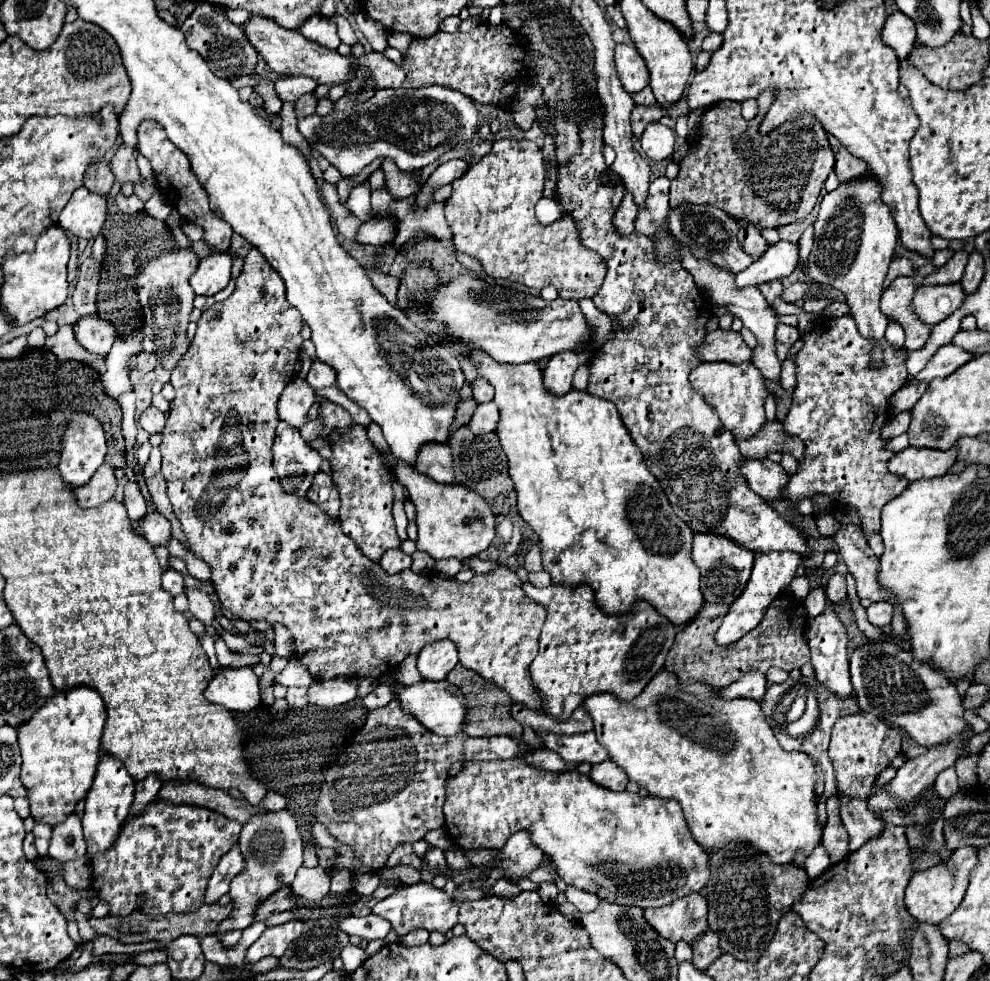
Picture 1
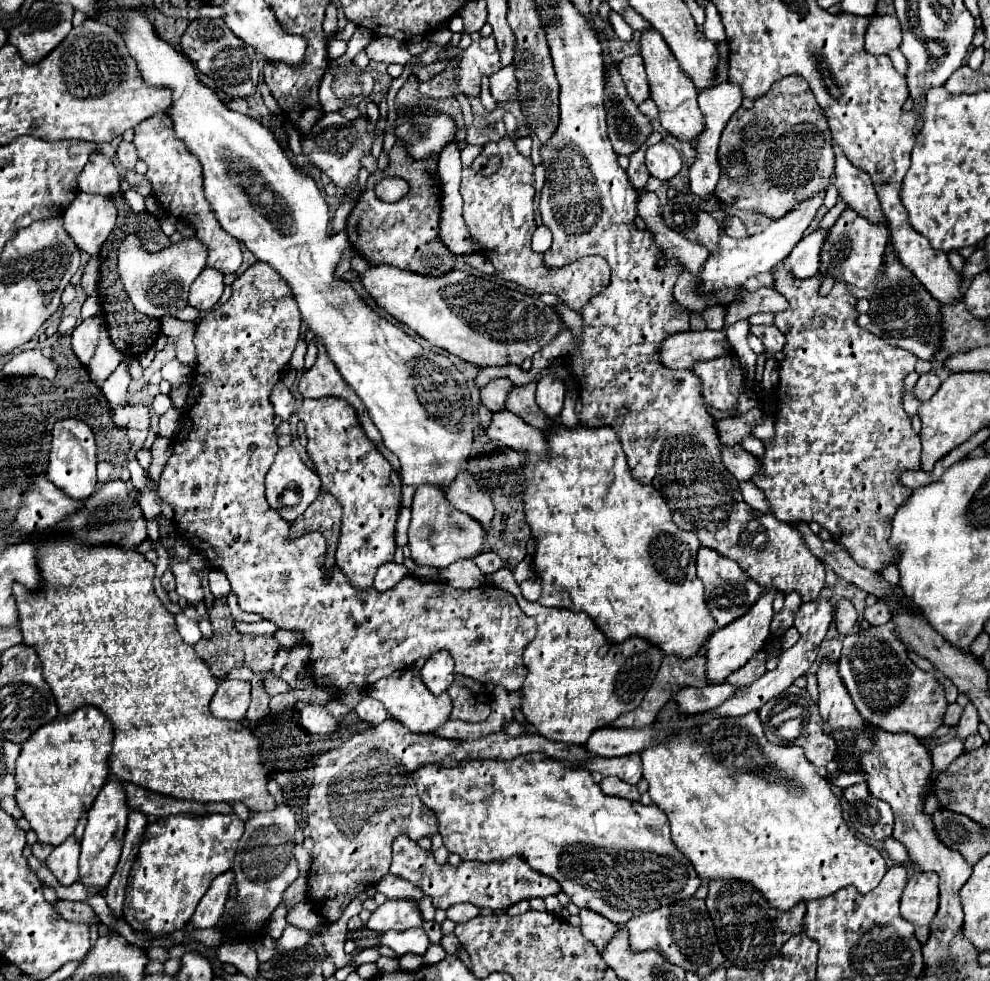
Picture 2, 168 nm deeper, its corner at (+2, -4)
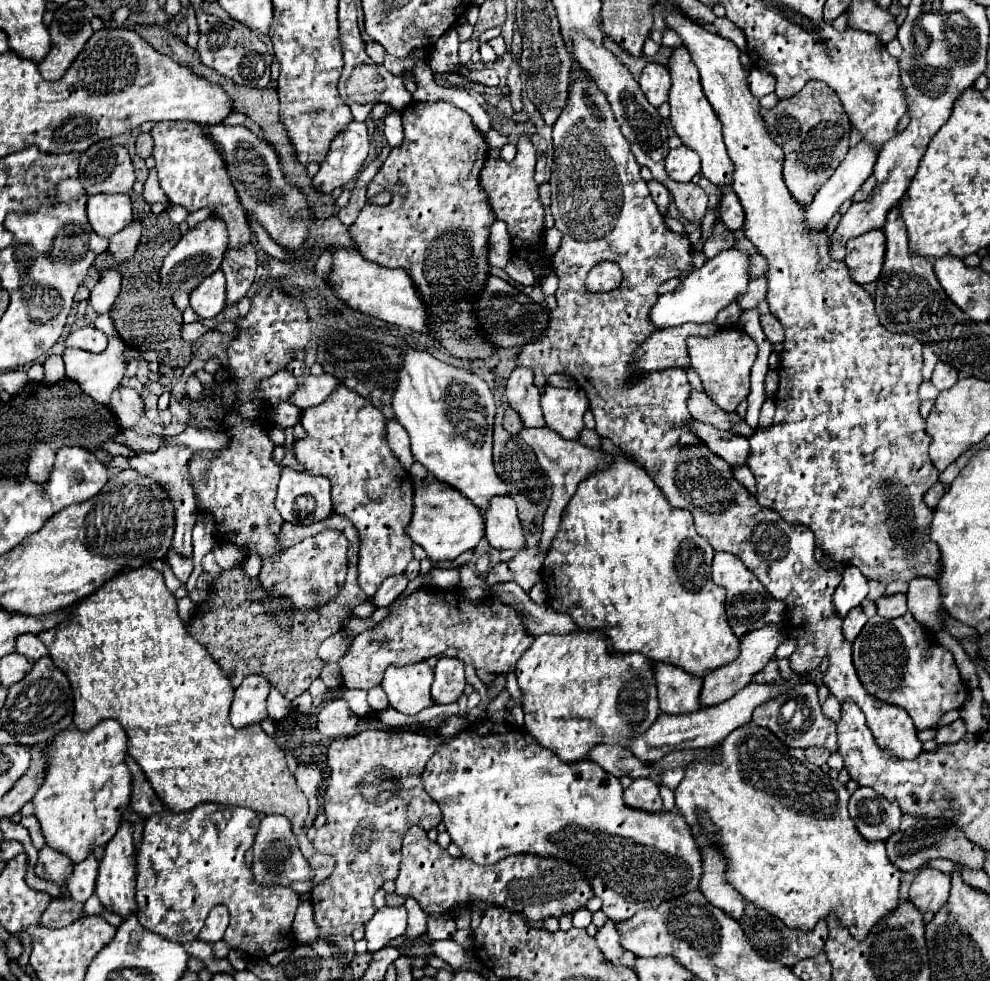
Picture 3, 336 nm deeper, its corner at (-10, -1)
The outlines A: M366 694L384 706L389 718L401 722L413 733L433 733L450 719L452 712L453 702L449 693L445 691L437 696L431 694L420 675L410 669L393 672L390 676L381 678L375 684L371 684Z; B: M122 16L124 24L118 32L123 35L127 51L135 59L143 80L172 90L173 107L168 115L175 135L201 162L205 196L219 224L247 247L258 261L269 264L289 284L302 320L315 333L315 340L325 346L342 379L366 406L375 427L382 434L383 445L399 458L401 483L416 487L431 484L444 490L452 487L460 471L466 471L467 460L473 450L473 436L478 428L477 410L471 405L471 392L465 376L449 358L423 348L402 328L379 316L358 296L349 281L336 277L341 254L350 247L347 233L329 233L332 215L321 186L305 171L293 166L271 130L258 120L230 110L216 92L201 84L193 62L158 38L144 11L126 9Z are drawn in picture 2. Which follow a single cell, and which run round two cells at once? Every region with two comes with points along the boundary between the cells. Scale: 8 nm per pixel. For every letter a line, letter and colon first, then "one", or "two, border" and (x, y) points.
A: one
B: one

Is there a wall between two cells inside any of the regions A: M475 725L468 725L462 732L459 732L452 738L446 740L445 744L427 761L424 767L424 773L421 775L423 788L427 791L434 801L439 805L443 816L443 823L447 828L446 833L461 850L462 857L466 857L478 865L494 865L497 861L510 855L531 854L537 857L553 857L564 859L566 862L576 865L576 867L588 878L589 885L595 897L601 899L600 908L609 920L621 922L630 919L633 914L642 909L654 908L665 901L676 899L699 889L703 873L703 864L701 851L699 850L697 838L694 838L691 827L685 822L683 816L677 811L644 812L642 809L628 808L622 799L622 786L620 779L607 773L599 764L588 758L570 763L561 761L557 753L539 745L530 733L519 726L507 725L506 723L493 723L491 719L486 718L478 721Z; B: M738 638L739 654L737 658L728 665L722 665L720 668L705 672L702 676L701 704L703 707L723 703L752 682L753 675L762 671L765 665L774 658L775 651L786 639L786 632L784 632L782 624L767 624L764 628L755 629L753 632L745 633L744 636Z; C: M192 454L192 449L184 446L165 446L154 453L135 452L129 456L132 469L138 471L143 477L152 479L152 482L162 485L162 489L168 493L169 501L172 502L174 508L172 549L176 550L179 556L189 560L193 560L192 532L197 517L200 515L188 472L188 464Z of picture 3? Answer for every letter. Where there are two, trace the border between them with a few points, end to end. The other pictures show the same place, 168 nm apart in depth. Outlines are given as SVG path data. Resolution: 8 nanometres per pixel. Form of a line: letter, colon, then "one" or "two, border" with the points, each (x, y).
A: one
B: one
C: one

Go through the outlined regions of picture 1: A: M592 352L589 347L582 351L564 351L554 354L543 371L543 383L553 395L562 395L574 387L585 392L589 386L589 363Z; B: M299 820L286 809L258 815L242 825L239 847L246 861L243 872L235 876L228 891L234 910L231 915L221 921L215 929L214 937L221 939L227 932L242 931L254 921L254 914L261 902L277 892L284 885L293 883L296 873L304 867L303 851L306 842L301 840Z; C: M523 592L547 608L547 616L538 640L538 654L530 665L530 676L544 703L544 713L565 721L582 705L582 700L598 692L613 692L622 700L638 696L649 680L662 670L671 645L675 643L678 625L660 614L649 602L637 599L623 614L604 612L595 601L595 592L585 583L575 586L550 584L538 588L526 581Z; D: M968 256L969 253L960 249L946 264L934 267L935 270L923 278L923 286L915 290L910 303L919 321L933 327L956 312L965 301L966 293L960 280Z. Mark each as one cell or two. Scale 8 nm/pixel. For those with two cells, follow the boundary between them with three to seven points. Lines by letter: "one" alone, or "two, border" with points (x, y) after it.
A: two, border (587, 365), (584, 363), (573, 374), (570, 383), (572, 386)
B: one
C: one
D: two, border (959, 281), (940, 284), (922, 286)

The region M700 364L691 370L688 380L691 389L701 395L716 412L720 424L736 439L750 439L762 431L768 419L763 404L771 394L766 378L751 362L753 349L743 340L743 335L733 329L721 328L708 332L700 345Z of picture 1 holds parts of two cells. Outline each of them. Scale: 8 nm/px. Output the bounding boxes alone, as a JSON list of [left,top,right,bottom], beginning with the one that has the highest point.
[[698,329,753,364],[688,361,771,439]]

